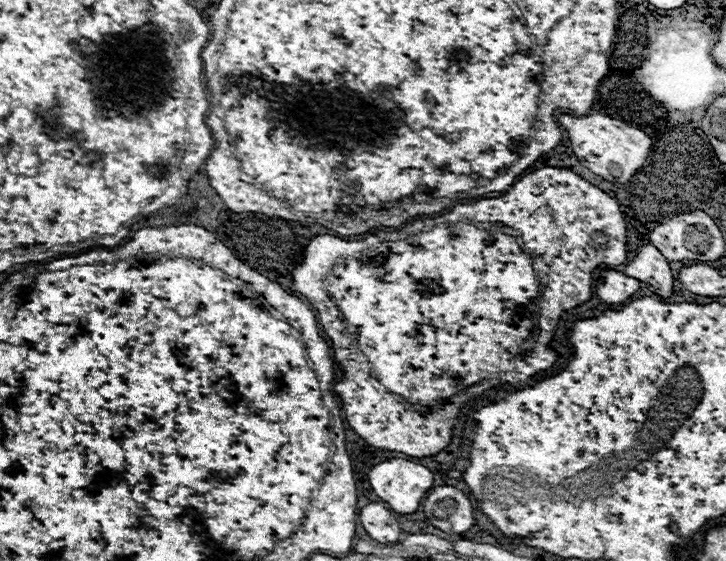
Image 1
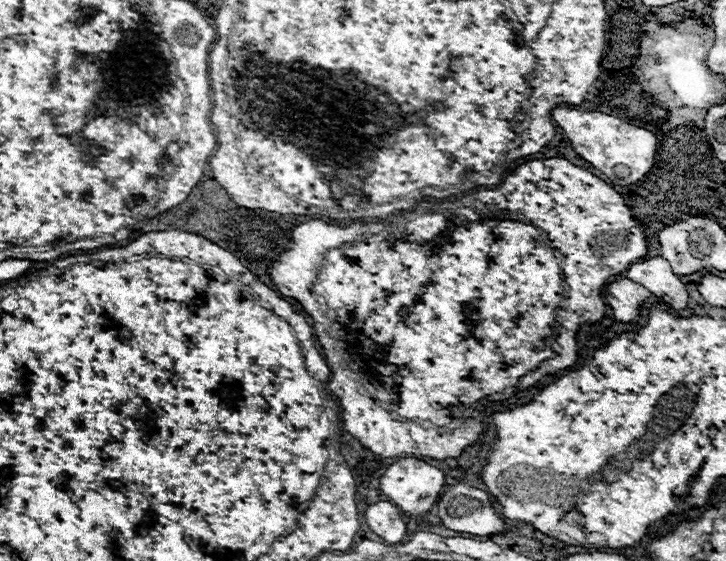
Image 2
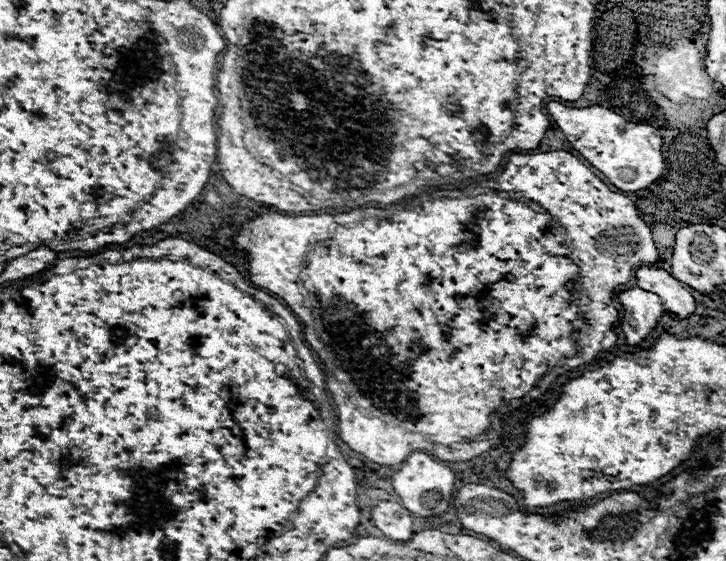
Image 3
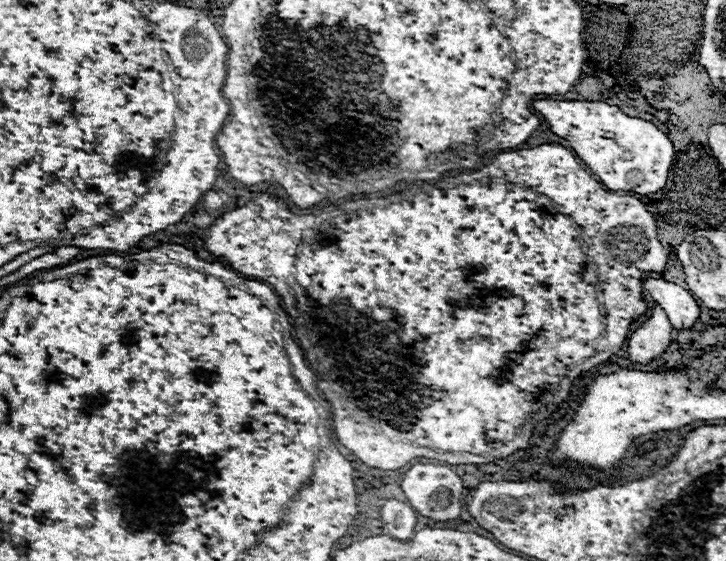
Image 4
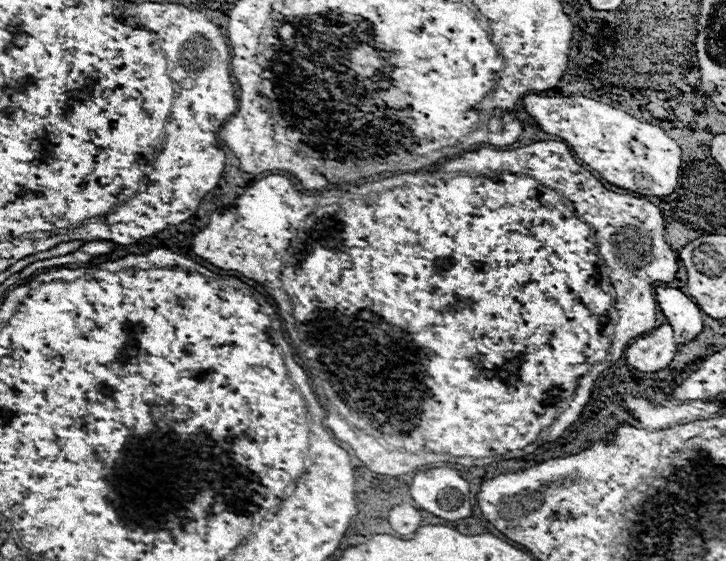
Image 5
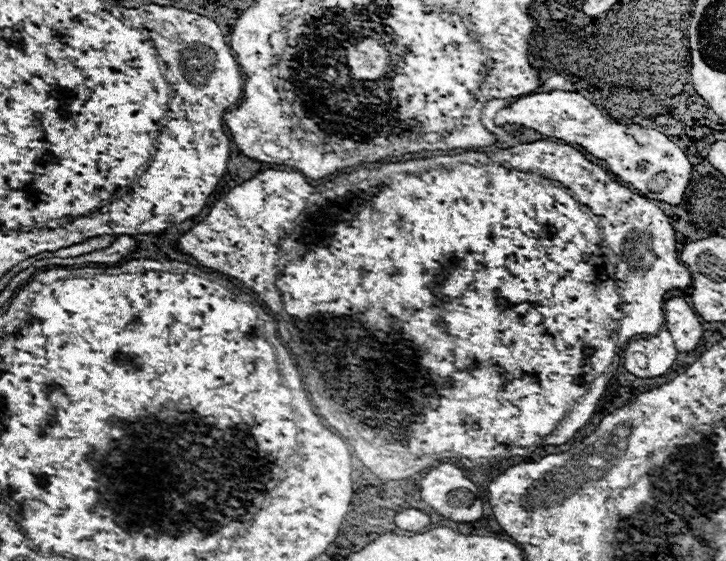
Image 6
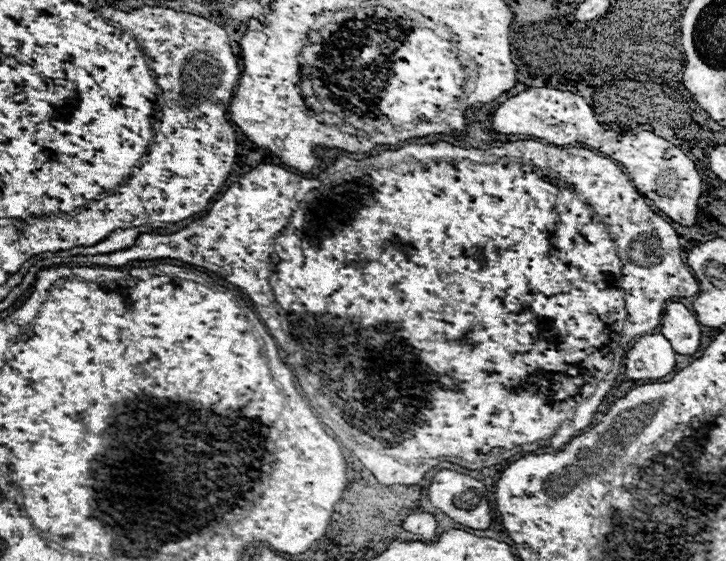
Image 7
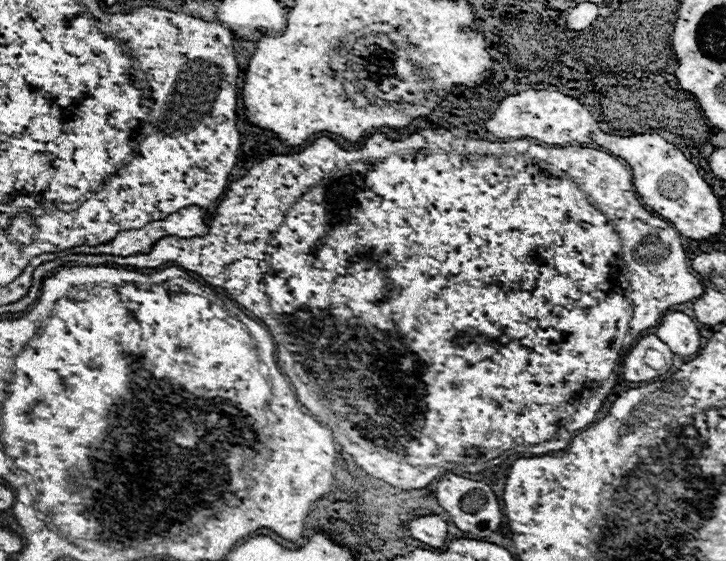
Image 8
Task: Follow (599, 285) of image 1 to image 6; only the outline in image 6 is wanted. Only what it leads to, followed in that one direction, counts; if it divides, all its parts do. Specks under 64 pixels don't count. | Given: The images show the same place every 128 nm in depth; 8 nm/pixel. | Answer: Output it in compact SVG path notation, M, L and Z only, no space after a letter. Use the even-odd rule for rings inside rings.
M660 330L648 340L630 342L624 350L624 368L638 378L662 376L676 360L676 346L668 330Z

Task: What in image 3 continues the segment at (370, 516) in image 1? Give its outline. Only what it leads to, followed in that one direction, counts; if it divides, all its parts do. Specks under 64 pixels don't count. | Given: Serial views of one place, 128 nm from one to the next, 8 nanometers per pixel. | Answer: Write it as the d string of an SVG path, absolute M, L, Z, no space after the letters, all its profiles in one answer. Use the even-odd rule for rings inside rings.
M380 502L372 510L372 520L378 530L382 530L388 538L406 542L412 536L412 516L410 512L398 502Z

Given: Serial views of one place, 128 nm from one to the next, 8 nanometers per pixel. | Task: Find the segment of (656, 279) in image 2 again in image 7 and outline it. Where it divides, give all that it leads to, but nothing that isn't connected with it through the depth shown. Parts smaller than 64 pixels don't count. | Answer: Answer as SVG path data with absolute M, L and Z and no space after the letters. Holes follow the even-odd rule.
M670 302L666 306L660 332L670 340L676 354L690 356L700 346L700 324L696 316L680 302Z

